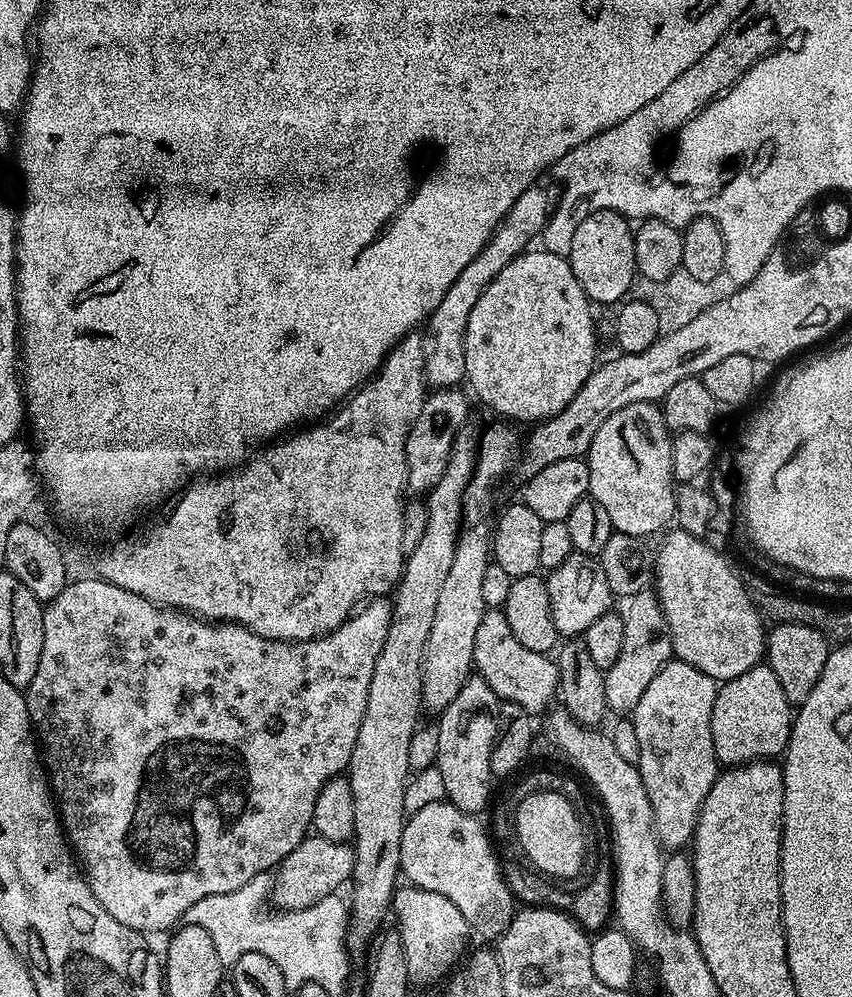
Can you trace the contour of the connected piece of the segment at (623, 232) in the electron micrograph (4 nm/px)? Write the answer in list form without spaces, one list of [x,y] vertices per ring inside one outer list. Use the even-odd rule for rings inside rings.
[[[605,208],[582,218],[578,230],[574,230],[574,238],[570,242],[566,259],[574,270],[574,278],[578,278],[582,290],[593,305],[616,306],[631,293],[628,291],[631,290],[632,283],[638,280],[634,258],[635,241],[634,228],[629,217]]]

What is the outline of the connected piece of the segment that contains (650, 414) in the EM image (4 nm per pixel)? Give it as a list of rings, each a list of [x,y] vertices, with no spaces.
[[[643,400],[630,406],[622,406],[602,426],[598,426],[598,434],[590,442],[590,450],[586,457],[588,465],[588,492],[591,499],[600,503],[606,514],[610,516],[613,529],[622,534],[630,534],[648,538],[651,532],[659,528],[667,529],[673,523],[676,514],[677,485],[672,479],[672,449],[673,433],[666,426],[664,413],[655,403]]]

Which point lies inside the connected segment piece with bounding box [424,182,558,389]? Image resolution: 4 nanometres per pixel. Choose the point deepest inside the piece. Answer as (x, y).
(445, 361)

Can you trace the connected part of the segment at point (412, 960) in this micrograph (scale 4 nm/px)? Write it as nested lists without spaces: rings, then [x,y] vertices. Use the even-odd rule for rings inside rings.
[[[400,886],[395,889],[390,908],[394,916],[396,912],[395,927],[402,938],[409,977],[413,981],[443,981],[461,963],[469,947],[467,944],[470,929],[458,906],[454,906],[450,898],[434,894],[434,890]]]

